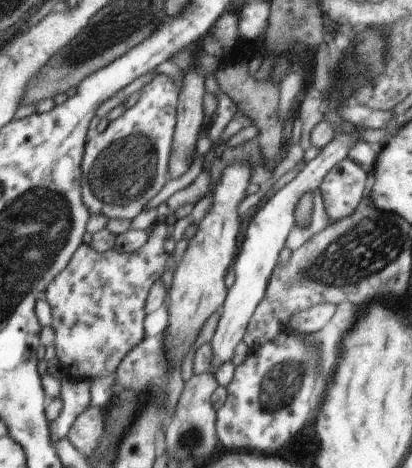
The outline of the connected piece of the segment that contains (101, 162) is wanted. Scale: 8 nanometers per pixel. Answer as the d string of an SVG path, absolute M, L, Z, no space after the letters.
M165 74L156 75L138 92L138 100L132 108L112 121L103 133L88 140L82 164L81 182L84 201L89 206L90 213L93 215L101 213L110 219L132 221L142 212L144 206L166 186L172 142L177 132L176 120L178 118L176 116L178 116L182 84L184 84L184 77L177 84Z

